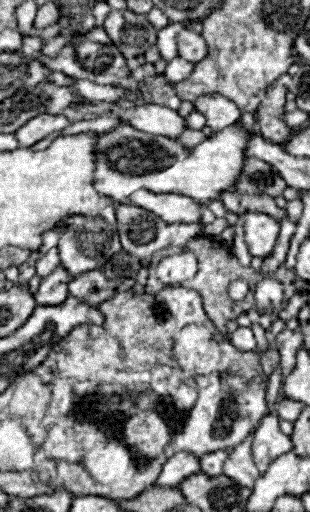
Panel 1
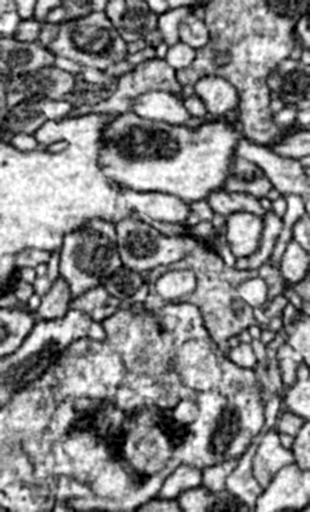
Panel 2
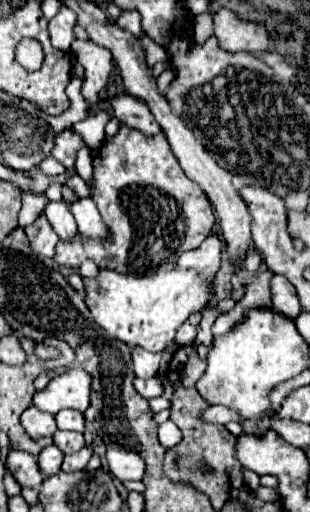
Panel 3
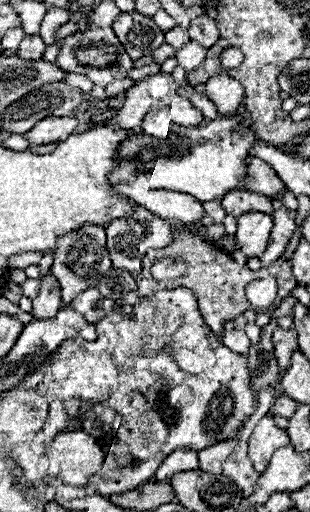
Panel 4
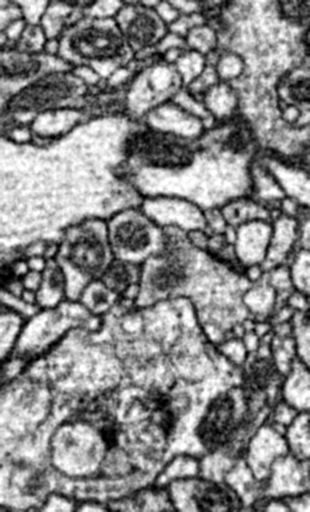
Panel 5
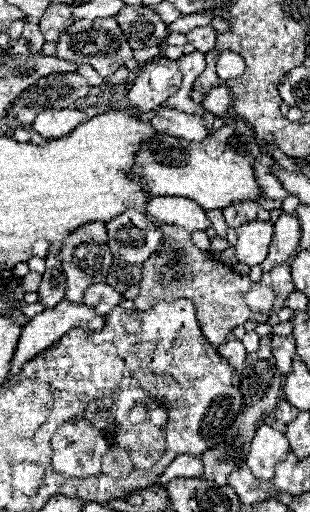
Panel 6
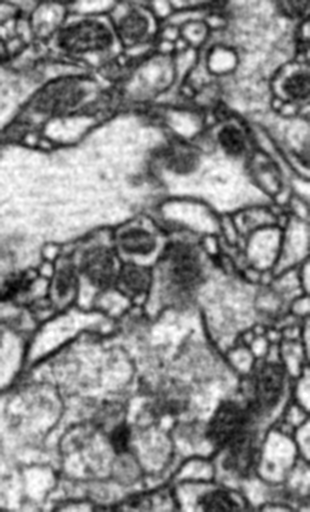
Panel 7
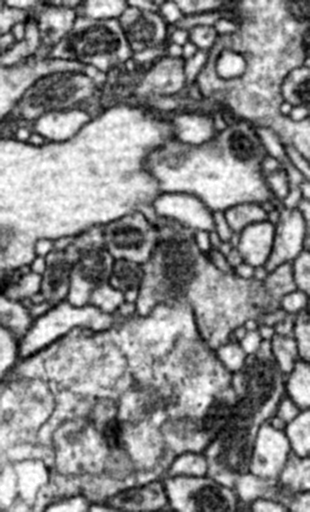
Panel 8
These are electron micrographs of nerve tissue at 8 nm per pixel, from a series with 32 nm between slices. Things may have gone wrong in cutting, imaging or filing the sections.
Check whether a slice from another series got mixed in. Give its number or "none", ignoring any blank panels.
3

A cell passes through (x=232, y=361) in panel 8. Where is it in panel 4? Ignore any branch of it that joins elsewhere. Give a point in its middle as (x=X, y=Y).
(x=238, y=342)

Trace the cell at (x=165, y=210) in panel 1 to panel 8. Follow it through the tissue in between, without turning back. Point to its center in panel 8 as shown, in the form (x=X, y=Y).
(x=189, y=208)

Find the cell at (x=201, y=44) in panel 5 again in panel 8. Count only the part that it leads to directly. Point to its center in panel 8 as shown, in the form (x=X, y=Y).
(x=204, y=37)

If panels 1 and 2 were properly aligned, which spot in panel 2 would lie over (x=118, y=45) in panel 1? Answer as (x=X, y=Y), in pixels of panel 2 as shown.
(x=118, y=30)

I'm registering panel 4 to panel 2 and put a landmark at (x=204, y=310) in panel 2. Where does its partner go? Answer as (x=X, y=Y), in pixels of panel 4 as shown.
(x=198, y=294)

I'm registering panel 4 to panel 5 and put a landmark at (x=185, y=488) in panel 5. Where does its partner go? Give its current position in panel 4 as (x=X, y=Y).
(x=187, y=480)

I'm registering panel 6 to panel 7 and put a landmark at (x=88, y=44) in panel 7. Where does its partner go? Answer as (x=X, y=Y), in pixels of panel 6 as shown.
(x=96, y=49)

